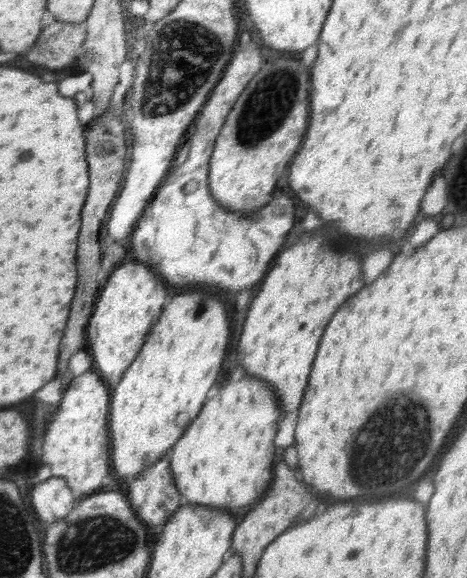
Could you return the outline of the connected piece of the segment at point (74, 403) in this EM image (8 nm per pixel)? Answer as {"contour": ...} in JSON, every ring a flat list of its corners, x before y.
{"contour":[[94,369,73,378,73,382,64,392,58,406,58,414,46,420,46,436,42,442,42,460,50,465,52,477,69,481,74,497,82,500,88,494,96,493,104,478,110,472,108,458,108,410,112,410,112,400,108,386,102,382]]}

